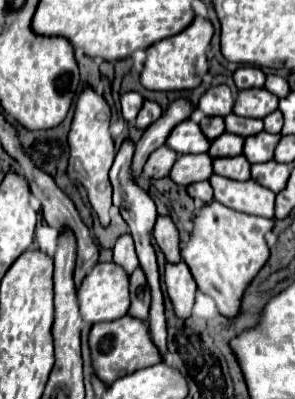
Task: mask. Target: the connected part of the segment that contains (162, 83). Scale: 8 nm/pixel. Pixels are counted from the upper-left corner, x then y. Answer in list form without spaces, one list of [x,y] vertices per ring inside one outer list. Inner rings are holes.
[[[194,16],[192,24],[188,28],[184,28],[180,34],[164,38],[164,40],[148,46],[144,70],[140,74],[142,86],[148,90],[190,90],[190,88],[196,88],[202,82],[202,76],[208,72],[206,50],[210,46],[212,34],[214,34],[212,24],[202,16]]]

